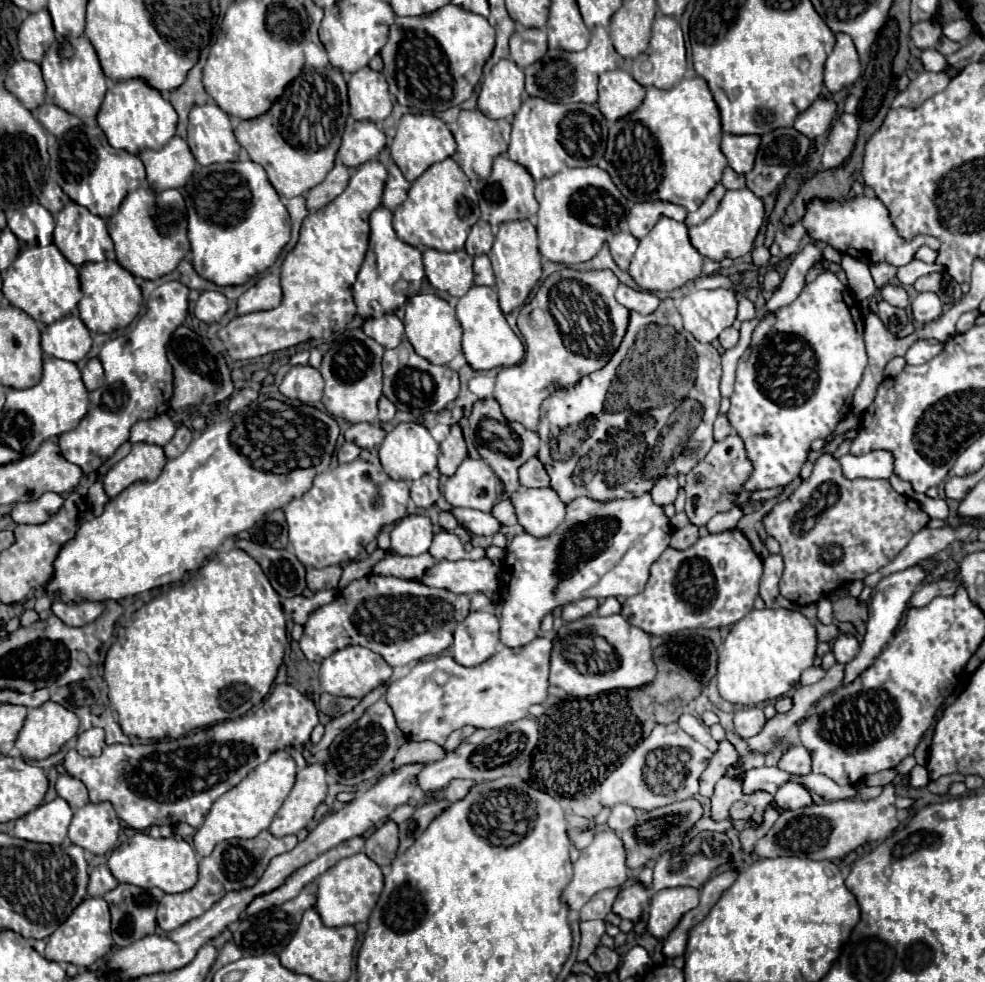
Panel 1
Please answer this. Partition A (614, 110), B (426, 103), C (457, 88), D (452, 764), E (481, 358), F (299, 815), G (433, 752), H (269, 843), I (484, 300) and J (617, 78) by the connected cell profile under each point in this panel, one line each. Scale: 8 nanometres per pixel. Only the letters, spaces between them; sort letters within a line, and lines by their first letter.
A J
B C
D
E I
F
G
H

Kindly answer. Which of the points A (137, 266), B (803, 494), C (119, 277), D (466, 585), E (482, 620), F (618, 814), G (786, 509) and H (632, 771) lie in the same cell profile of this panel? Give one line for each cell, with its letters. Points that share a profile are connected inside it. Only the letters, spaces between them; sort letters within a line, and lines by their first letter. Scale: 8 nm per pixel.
A
B G
C
D
E
F
H

